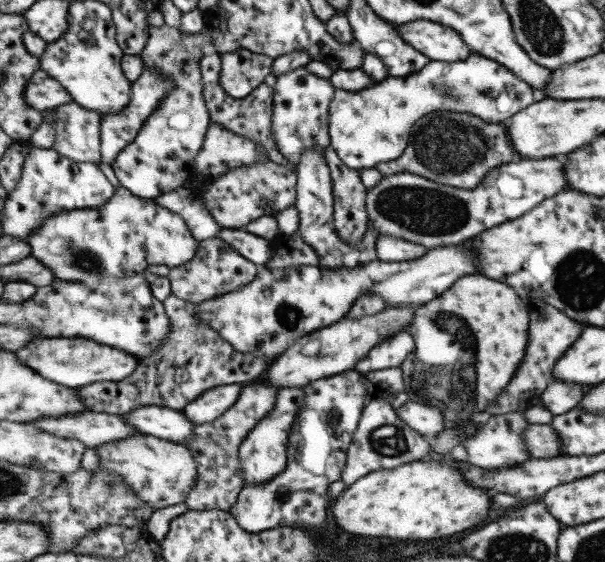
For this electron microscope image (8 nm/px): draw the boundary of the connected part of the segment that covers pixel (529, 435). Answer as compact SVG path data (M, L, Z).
M528 424L523 431L523 442L529 457L536 459L556 457L563 446L559 442L555 429L552 429L549 424Z

